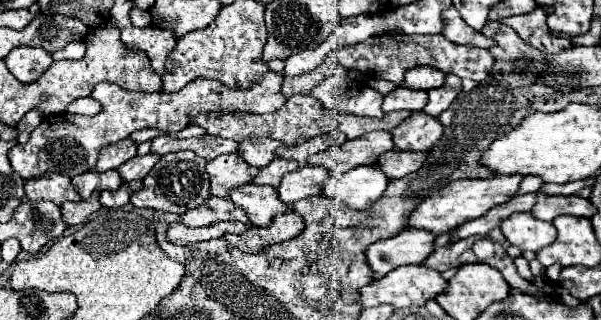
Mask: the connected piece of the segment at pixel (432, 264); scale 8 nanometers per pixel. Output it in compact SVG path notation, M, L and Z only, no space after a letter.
M470 236L466 240L460 240L456 244L444 246L444 248L436 248L426 260L422 260L422 266L444 272L450 268L458 268L460 264L468 264L468 262L476 262L476 256L472 252L472 244L480 240L480 236Z

